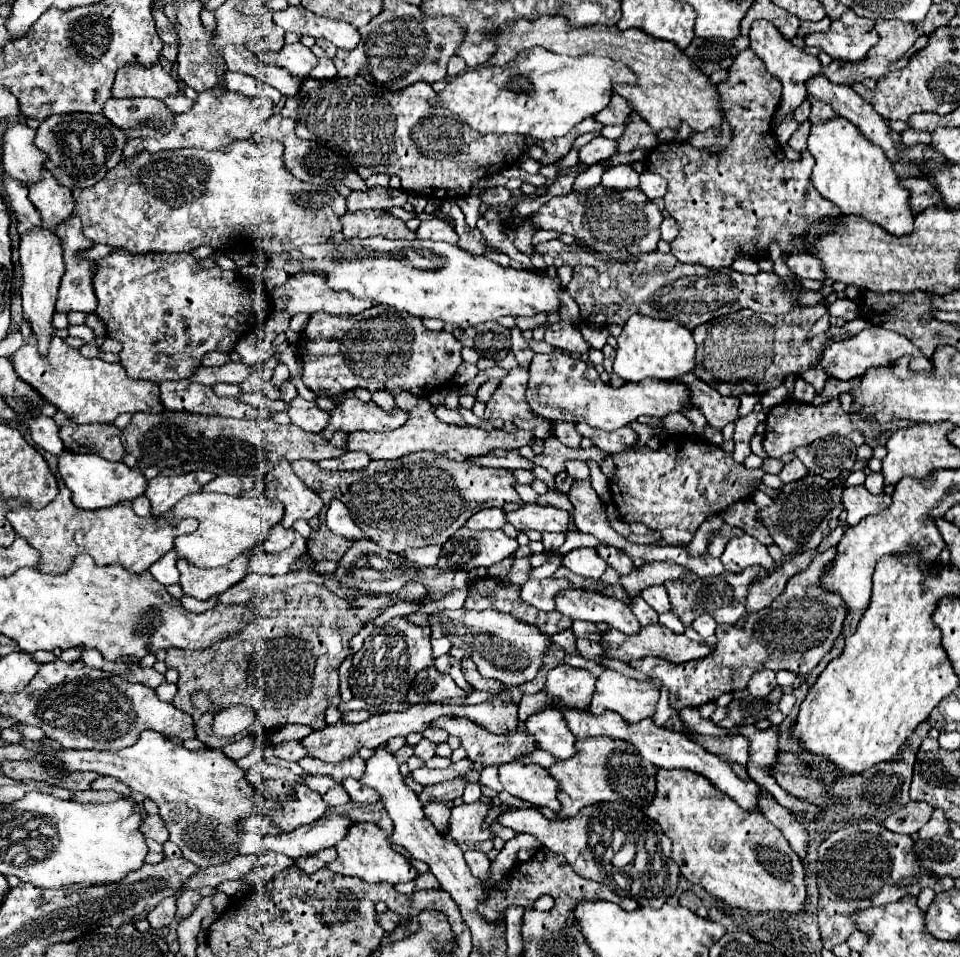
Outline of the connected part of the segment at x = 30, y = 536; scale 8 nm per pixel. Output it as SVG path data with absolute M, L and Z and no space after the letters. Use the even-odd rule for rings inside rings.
M61 488L57 498L39 510L27 506L19 498L9 498L7 504L9 504L7 520L11 522L13 530L17 532L17 536L23 536L33 548L41 552L41 560L37 568L41 572L51 572L51 574L65 572L71 566L71 558L81 552L89 554L97 566L119 564L133 574L141 574L173 548L177 536L189 534L197 528L197 522L193 520L181 520L175 522L173 526L161 518L159 520L153 516L141 518L131 510L127 502L119 502L117 506L99 508L99 510L81 510L73 506L69 488ZM77 532L79 532L79 544L75 540Z

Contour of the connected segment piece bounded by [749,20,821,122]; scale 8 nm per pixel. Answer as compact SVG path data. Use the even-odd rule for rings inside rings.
M757 20L753 22L751 26L751 32L749 32L749 48L765 62L765 68L769 74L773 74L775 78L781 80L783 84L783 98L781 98L781 106L779 106L779 112L775 114L775 122L781 122L781 118L789 112L793 112L807 96L807 90L805 90L805 80L819 74L821 72L821 62L817 56L809 56L805 54L801 48L793 46L787 38L783 38L779 34L779 30L769 22L769 20Z

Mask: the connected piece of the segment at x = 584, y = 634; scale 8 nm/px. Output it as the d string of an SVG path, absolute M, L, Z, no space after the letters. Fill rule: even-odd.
M575 620L572 630L577 638L589 639L593 642L599 642L601 639L601 633L597 630L596 624L591 622Z

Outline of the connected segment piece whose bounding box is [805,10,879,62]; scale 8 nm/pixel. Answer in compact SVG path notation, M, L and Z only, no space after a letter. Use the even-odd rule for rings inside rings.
M847 10L839 20L831 22L831 28L827 32L805 36L807 46L817 46L833 60L847 62L859 62L865 58L877 40L879 36L875 32L875 20L861 18L853 10Z

